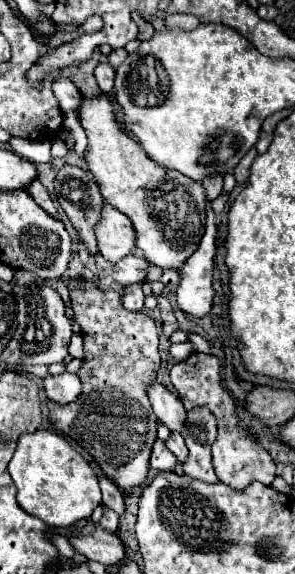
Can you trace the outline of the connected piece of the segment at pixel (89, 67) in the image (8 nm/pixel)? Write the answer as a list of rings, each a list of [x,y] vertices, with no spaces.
[[[96,48],[94,56],[88,60],[88,64],[66,68],[66,78],[70,78],[86,98],[94,98],[94,96],[102,94],[102,90],[98,88],[96,78],[94,78],[94,68],[98,66],[100,60],[102,60],[102,52],[100,52],[100,48]]]

